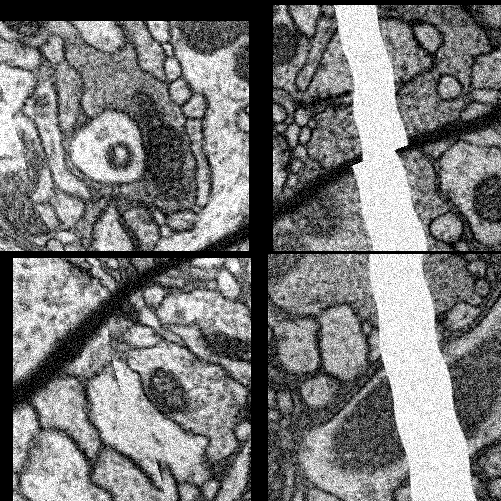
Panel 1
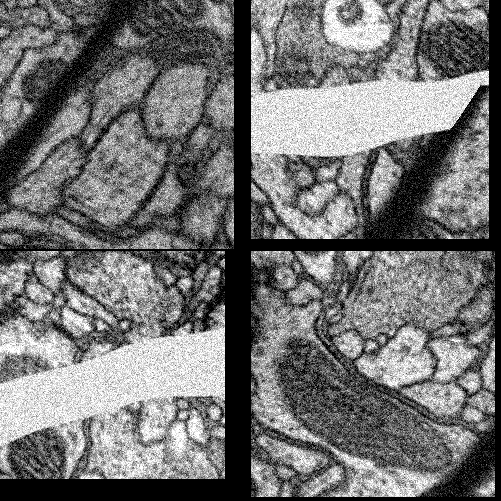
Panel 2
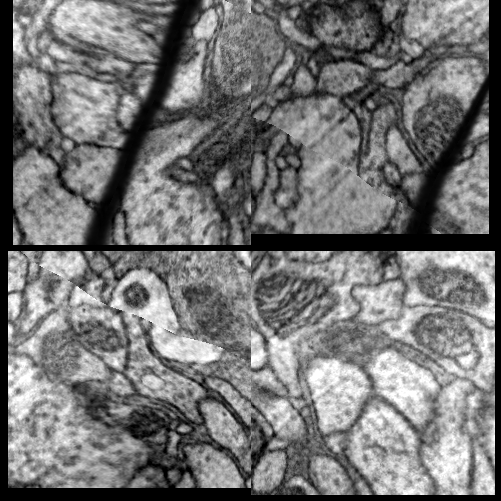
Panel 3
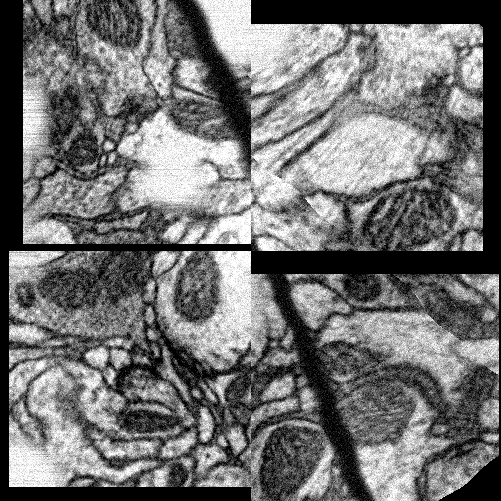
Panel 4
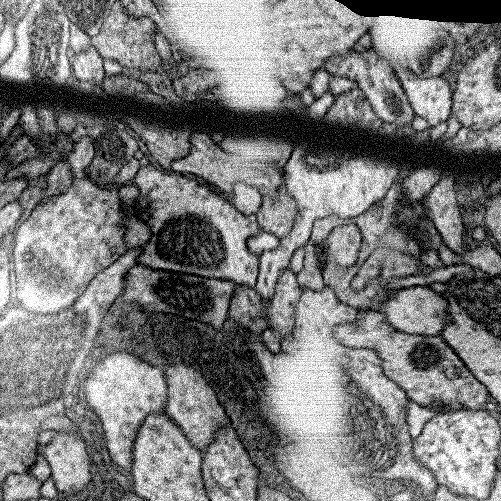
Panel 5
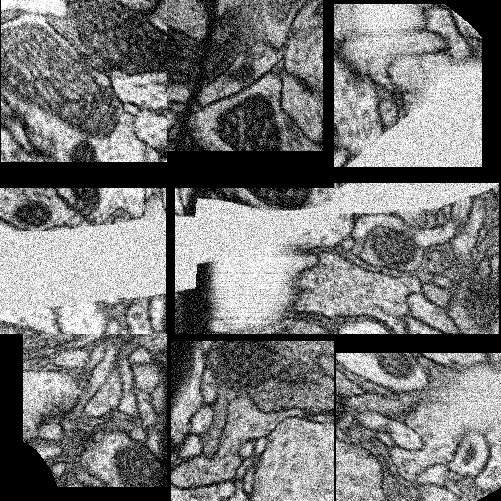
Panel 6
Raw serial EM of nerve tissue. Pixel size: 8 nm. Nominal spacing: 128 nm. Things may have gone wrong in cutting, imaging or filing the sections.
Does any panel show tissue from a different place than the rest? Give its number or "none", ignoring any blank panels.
none

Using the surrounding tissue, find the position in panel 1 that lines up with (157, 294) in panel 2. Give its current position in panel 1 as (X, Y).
(330, 134)

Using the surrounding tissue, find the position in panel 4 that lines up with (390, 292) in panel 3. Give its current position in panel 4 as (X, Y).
(176, 90)

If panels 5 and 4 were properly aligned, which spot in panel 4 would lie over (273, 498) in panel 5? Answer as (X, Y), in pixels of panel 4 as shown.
(381, 99)

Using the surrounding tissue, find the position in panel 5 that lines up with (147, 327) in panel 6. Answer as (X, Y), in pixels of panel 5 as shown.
(387, 275)

